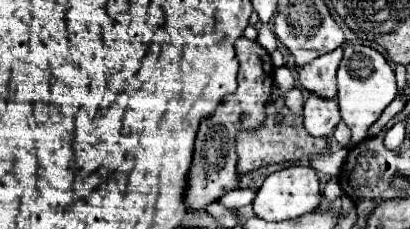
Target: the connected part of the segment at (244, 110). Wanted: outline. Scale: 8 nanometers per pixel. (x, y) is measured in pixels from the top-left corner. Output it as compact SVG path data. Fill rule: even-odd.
M238 38L236 44L236 56L240 62L238 70L238 90L234 94L228 94L214 114L206 116L200 122L196 144L194 144L194 156L192 166L186 174L186 190L184 190L184 204L188 210L206 210L208 204L218 202L226 192L236 190L240 186L240 174L236 170L236 134L250 126L260 126L264 120L264 104L268 102L272 94L272 82L274 82L274 68L270 62L270 54L258 44L248 38Z

